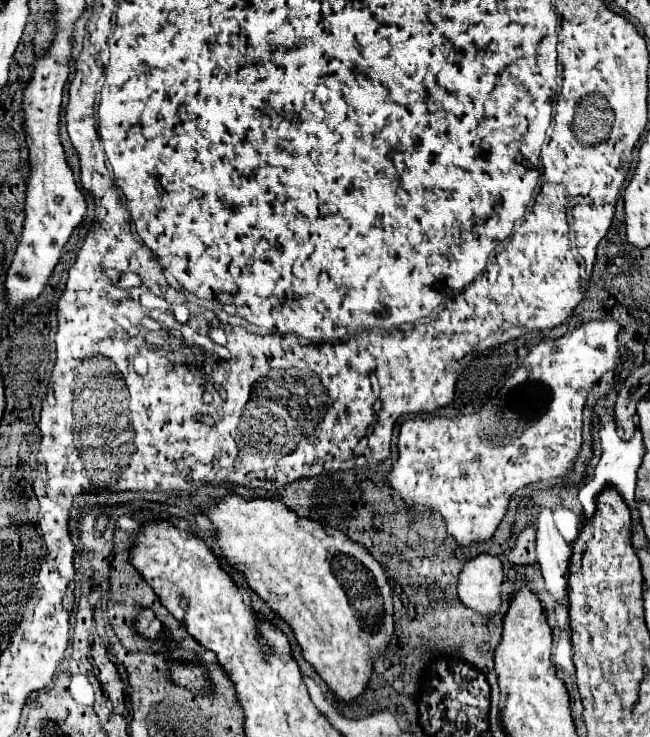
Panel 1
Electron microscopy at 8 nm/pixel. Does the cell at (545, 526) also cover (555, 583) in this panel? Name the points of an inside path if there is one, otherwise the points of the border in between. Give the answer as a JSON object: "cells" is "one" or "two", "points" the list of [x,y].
{"cells":"one","points":[[547,555]]}

